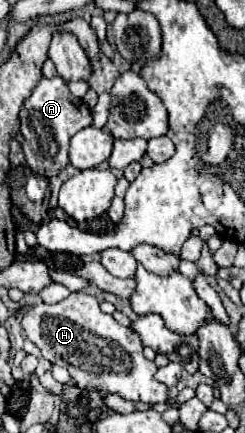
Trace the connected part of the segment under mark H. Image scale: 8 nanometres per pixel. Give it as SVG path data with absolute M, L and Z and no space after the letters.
M71 293L65 301L61 301L57 305L47 305L47 303L35 305L23 315L21 323L23 323L25 331L27 331L27 337L41 349L43 357L47 361L51 361L53 365L67 367L67 371L75 379L77 387L83 387L87 391L99 391L101 395L117 393L123 399L129 399L129 401L135 401L135 403L141 401L141 403L155 405L155 403L173 401L173 397L169 397L169 387L159 383L159 381L155 381L153 375L157 371L157 365L143 357L143 345L141 345L139 335L135 335L133 329L119 325L113 319L113 315L101 313L99 303L97 303L97 299L93 295Z

